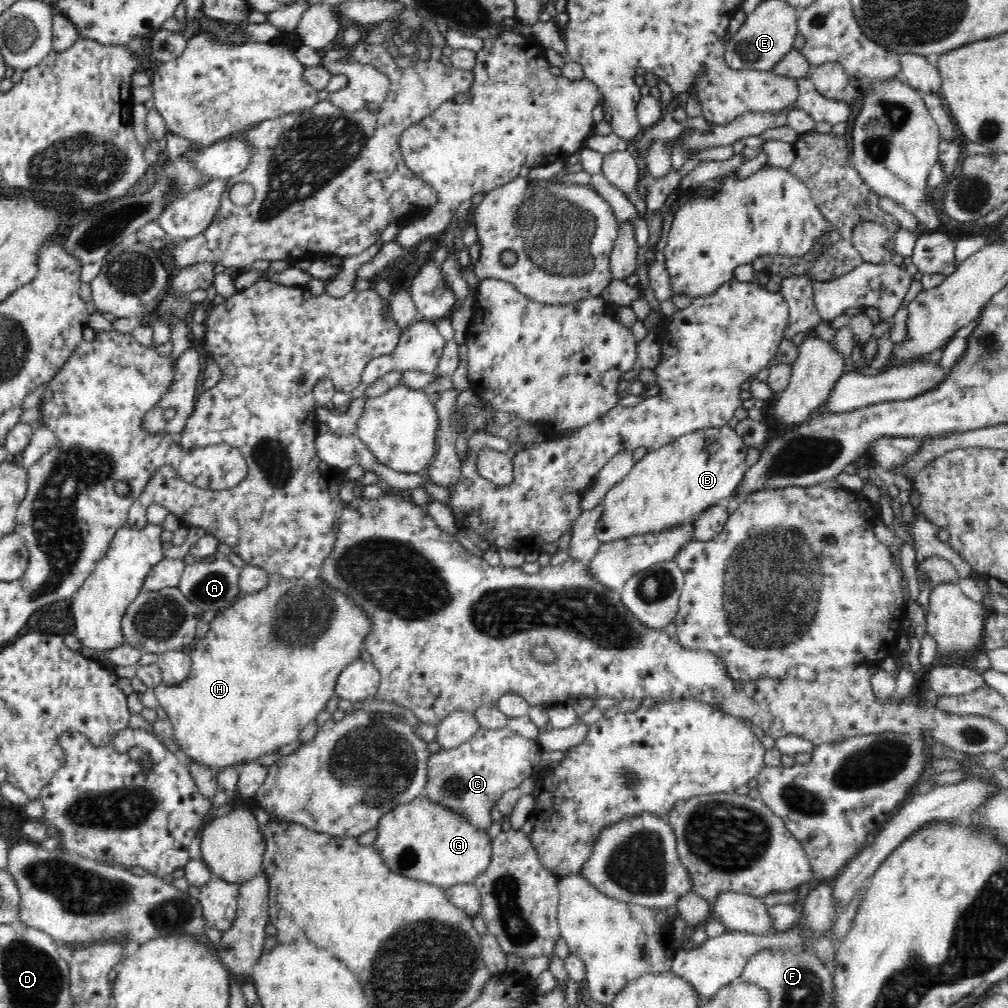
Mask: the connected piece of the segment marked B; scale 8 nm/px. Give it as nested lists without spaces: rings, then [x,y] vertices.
[[[728,425],[686,433],[663,448],[646,453],[630,473],[603,499],[596,537],[602,543],[642,533],[660,533],[671,526],[693,522],[712,504],[734,495],[746,472],[748,447]]]

